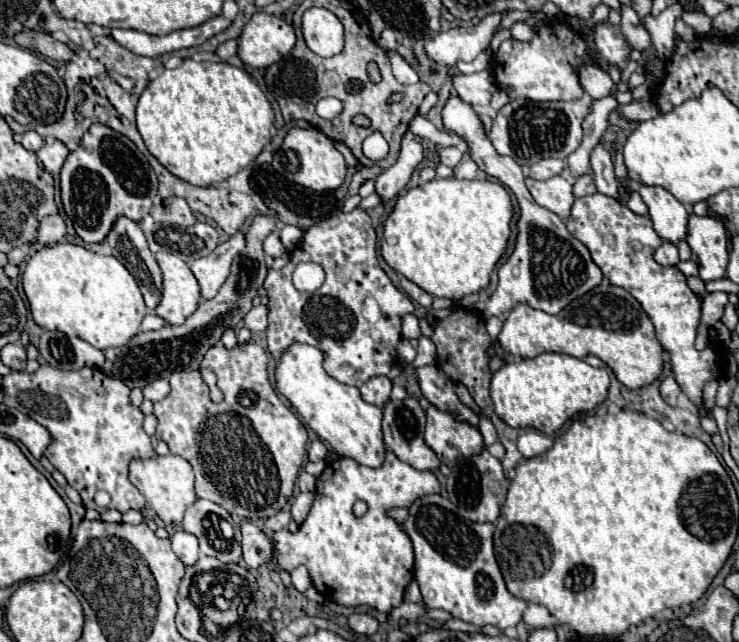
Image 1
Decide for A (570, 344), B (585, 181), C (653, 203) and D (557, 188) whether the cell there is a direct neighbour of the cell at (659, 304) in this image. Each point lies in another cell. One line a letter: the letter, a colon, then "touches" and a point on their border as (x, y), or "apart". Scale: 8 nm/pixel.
A: touches (642, 309)
B: touches (585, 195)
C: touches (654, 229)
D: touches (570, 208)

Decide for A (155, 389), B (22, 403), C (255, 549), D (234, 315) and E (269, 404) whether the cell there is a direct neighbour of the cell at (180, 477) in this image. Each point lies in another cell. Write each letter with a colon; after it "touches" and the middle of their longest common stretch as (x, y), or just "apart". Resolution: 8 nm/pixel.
A: apart
B: touches (132, 483)
C: apart
D: apart
E: touches (191, 468)

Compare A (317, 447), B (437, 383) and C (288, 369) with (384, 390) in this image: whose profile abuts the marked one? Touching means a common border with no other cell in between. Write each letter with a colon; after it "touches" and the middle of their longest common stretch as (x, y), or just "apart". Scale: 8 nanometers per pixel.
A: apart
B: apart
C: touches (367, 401)

